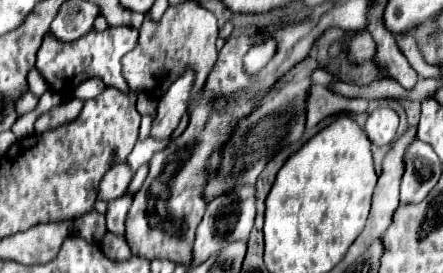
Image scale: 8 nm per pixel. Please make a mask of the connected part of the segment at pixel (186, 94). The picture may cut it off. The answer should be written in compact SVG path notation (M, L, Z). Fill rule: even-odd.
M186 67L186 71L170 85L166 95L158 101L158 117L152 123L152 137L164 139L170 137L174 127L178 125L180 117L188 111L188 101L194 89L196 71L192 67Z

